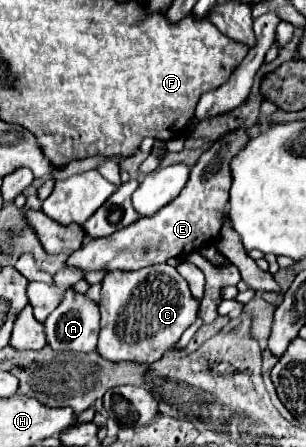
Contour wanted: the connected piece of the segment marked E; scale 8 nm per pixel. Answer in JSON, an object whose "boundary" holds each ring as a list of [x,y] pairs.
{"boundary":[[[234,130],[222,136],[192,166],[186,186],[182,188],[178,198],[174,198],[170,204],[166,204],[166,208],[162,208],[162,212],[150,218],[140,218],[130,224],[130,228],[122,228],[106,238],[82,242],[82,246],[72,252],[64,264],[80,268],[84,272],[100,268],[106,272],[134,272],[144,266],[164,264],[166,260],[176,256],[186,256],[216,240],[226,212],[226,192],[230,190],[230,156],[234,156],[234,152],[238,152],[238,148],[242,148],[246,140],[248,136],[244,130]]]}

